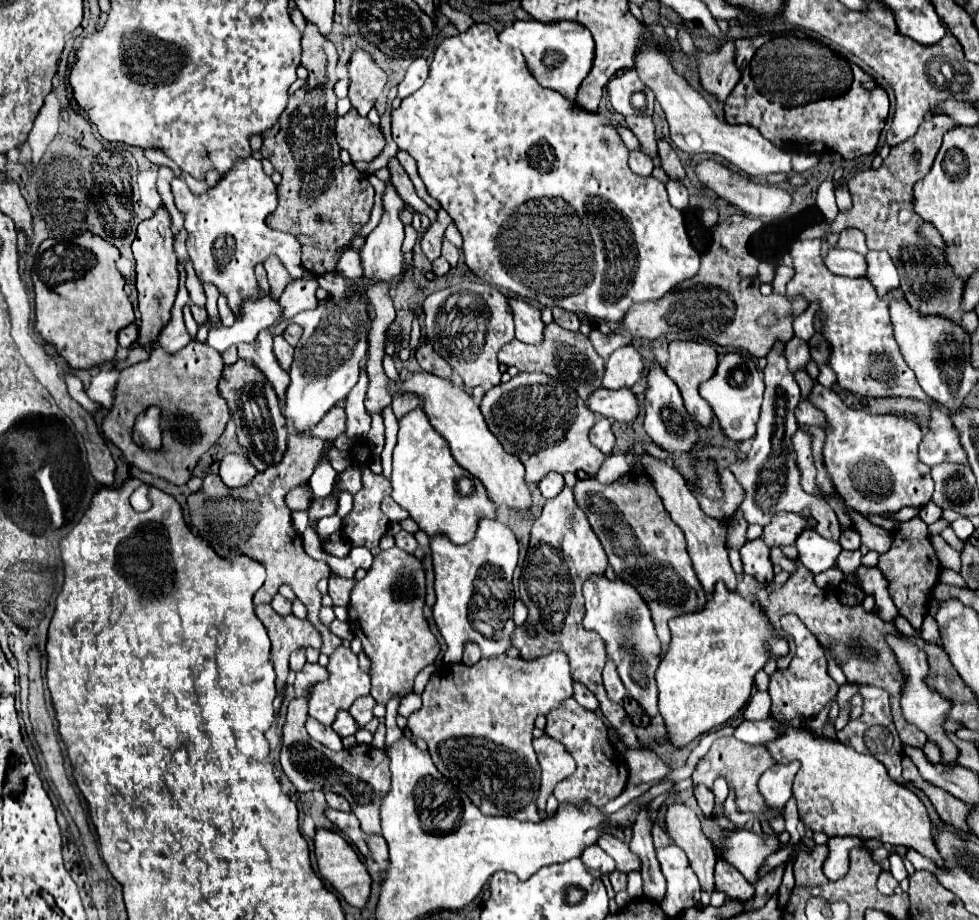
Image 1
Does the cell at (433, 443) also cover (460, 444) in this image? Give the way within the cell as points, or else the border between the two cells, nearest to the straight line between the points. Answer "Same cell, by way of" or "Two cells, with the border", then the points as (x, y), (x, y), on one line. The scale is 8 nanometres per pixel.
Two cells, with the border (422, 405), (428, 419), (431, 421), (432, 427), (448, 442), (448, 447), (451, 449), (457, 464), (481, 481), (491, 502), (494, 502), (500, 509)

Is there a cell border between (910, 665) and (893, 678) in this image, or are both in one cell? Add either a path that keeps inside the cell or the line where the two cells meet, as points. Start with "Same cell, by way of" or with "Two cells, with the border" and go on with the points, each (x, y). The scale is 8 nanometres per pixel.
Two cells, with the border (889, 647), (893, 651), (895, 660), (897, 660), (897, 664), (899, 664), (899, 668), (901, 668), (904, 676), (900, 699), (901, 705)

